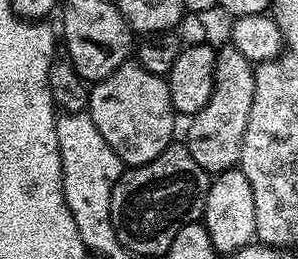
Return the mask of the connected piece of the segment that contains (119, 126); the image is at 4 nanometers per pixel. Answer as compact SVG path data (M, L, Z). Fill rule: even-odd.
M136 59L124 60L107 78L96 81L89 89L89 116L99 126L99 134L107 138L107 146L115 150L122 165L136 166L151 162L174 143L173 120L175 113L169 81L151 74Z

